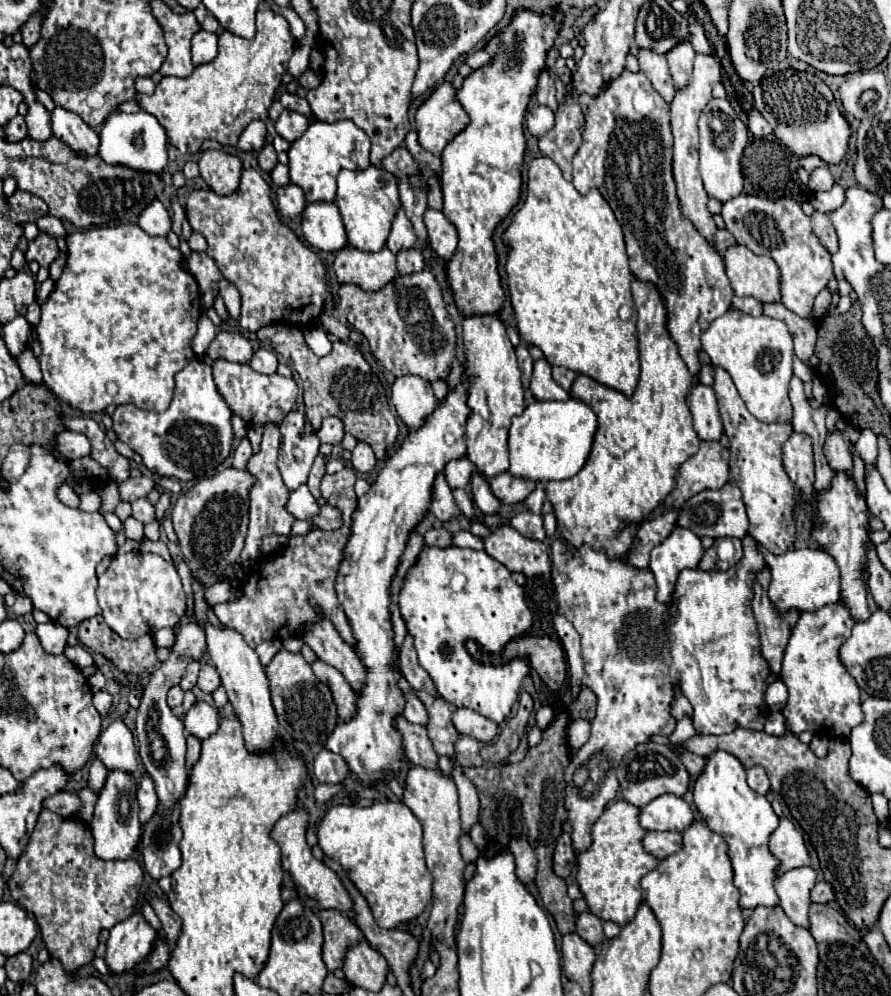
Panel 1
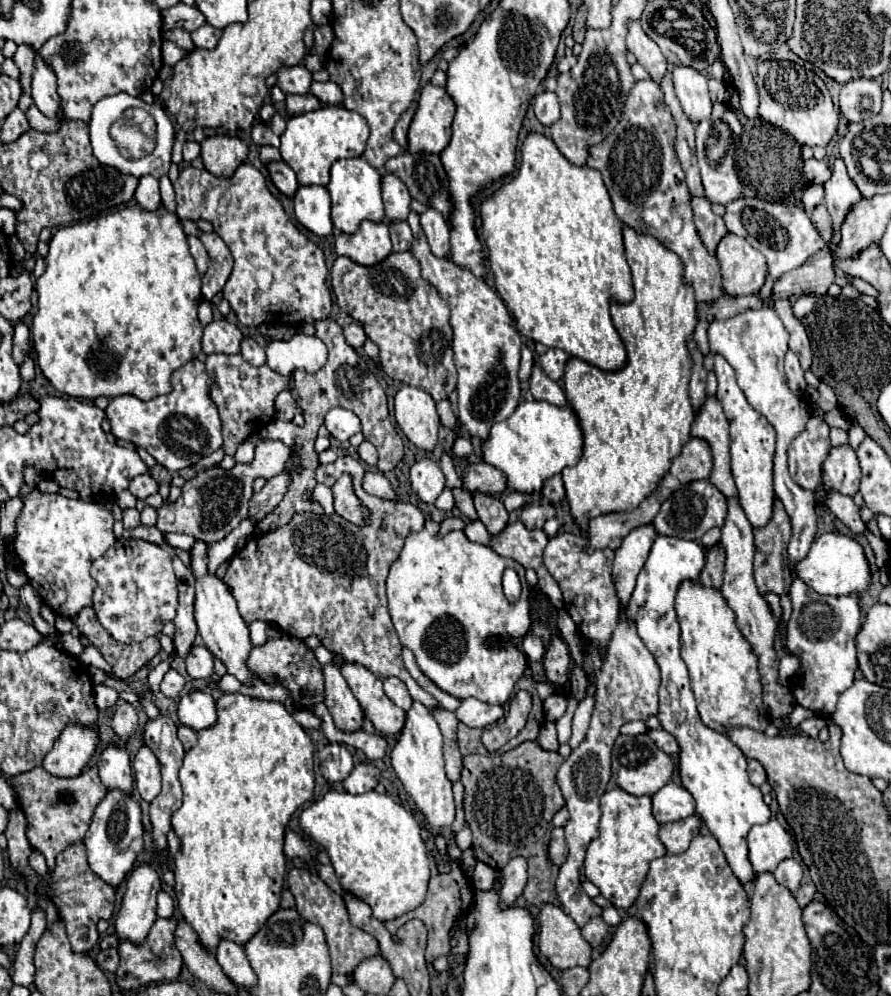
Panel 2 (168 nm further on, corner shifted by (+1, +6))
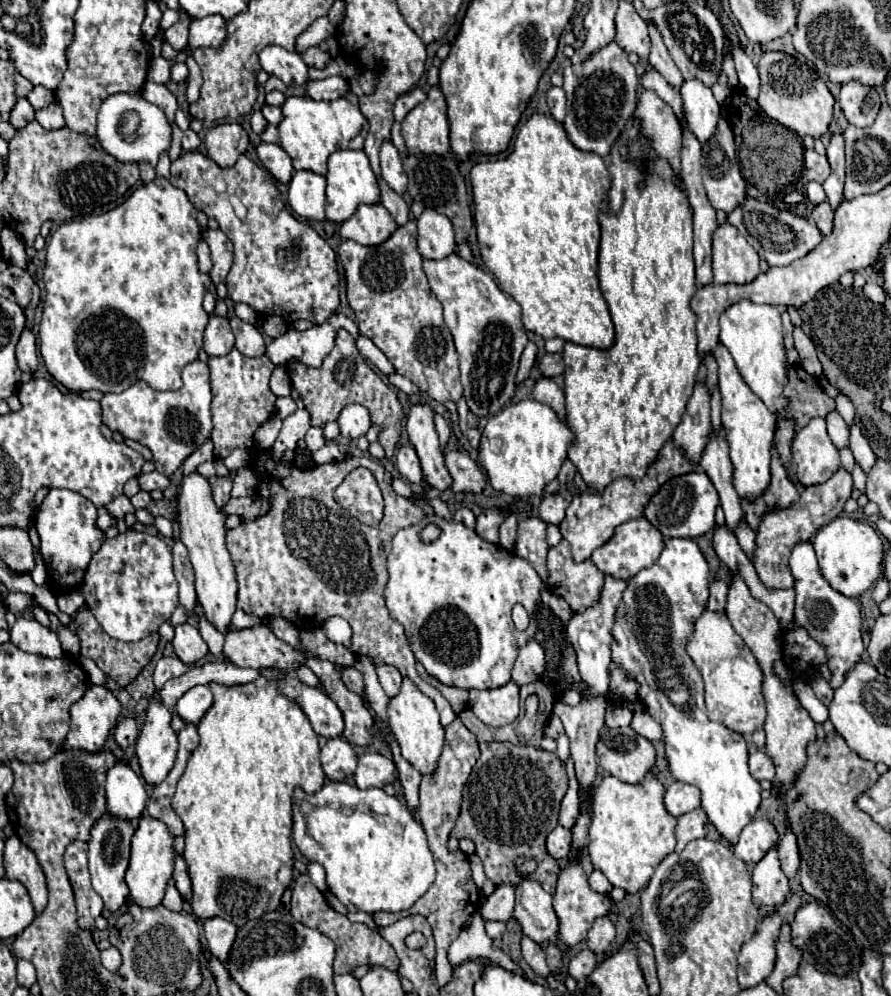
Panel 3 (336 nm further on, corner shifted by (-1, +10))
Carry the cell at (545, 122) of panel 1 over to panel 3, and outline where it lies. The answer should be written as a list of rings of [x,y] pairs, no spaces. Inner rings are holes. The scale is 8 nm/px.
[[[552,87],[548,91],[548,107],[550,107],[550,115],[558,121],[564,121],[566,117],[566,93],[562,87]]]

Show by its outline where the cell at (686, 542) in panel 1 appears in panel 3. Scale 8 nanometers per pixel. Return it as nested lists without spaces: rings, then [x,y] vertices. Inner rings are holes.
[[[666,539],[666,547],[660,553],[658,561],[650,569],[642,569],[636,577],[628,581],[628,587],[622,593],[622,601],[616,609],[616,641],[612,643],[614,649],[614,663],[624,669],[626,677],[634,677],[640,685],[640,701],[650,717],[654,717],[662,727],[662,743],[668,759],[668,767],[674,779],[686,781],[696,785],[702,791],[702,807],[708,813],[710,823],[718,829],[718,833],[736,843],[740,831],[752,821],[758,805],[760,805],[760,785],[748,771],[748,743],[746,739],[728,729],[726,725],[714,723],[706,715],[704,707],[704,683],[702,677],[686,653],[686,643],[694,633],[694,621],[706,611],[708,603],[708,585],[710,585],[710,569],[700,551],[700,547],[692,539]],[[684,689],[688,699],[676,699],[674,693]]]

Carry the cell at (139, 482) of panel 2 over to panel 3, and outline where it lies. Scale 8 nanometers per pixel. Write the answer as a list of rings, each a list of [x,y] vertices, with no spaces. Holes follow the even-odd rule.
[[[152,471],[152,473],[146,473],[146,475],[140,475],[138,481],[140,481],[140,487],[142,487],[144,491],[154,491],[154,489],[164,491],[164,489],[170,485],[170,479],[168,479],[166,475],[158,473],[158,471]]]

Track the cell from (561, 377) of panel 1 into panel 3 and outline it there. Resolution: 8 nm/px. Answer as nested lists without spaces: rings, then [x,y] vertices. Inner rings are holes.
[[[546,353],[540,363],[538,363],[538,369],[544,377],[558,377],[564,373],[564,361],[562,361],[562,355],[556,355],[556,353]]]

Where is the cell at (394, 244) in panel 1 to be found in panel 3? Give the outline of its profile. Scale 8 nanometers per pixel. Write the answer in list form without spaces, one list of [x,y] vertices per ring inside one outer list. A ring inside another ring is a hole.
[[[388,139],[384,141],[382,149],[380,149],[380,167],[382,167],[382,177],[384,181],[400,195],[406,193],[406,173],[402,169],[402,157],[398,153],[398,149],[394,147],[394,143]]]

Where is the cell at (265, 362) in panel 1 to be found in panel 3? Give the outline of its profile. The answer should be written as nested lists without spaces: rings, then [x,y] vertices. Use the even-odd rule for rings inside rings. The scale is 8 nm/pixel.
[[[232,317],[230,327],[232,327],[234,337],[236,337],[236,349],[242,355],[246,355],[246,357],[264,355],[264,349],[266,349],[264,337],[254,325],[250,325],[250,323],[246,323],[246,321],[238,319],[238,317]]]

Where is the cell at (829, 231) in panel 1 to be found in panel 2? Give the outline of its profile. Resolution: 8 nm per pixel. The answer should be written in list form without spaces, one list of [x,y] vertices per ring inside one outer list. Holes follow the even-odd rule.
[[[818,205],[814,211],[812,211],[812,223],[814,223],[814,227],[818,229],[818,233],[824,237],[824,241],[828,241],[830,243],[830,239],[832,239],[832,221],[830,221],[830,213],[826,211],[826,205]]]

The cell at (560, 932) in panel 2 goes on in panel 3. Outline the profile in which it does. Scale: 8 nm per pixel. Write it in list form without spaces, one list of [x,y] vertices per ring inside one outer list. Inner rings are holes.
[[[516,857],[514,867],[522,877],[522,881],[516,885],[516,921],[532,941],[556,941],[558,917],[552,909],[552,895],[528,877],[528,873],[536,871],[536,861],[532,857]]]

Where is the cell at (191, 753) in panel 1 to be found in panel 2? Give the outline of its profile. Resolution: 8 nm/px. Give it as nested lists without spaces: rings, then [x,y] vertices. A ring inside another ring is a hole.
[[[180,725],[178,727],[178,739],[182,741],[184,749],[188,751],[188,749],[192,749],[196,745],[196,731],[190,729],[190,727],[186,727],[186,725]]]

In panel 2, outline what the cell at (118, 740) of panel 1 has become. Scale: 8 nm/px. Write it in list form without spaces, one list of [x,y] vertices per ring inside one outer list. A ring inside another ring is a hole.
[[[106,745],[100,753],[100,779],[106,789],[120,789],[130,793],[132,789],[132,763],[130,753],[116,745]]]

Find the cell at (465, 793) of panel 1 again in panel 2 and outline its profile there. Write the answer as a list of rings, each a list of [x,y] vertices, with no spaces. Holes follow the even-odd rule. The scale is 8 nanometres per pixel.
[[[464,823],[464,827],[458,831],[458,835],[456,835],[456,845],[464,851],[464,849],[468,849],[470,845],[472,845],[472,833],[470,833],[470,827]]]

